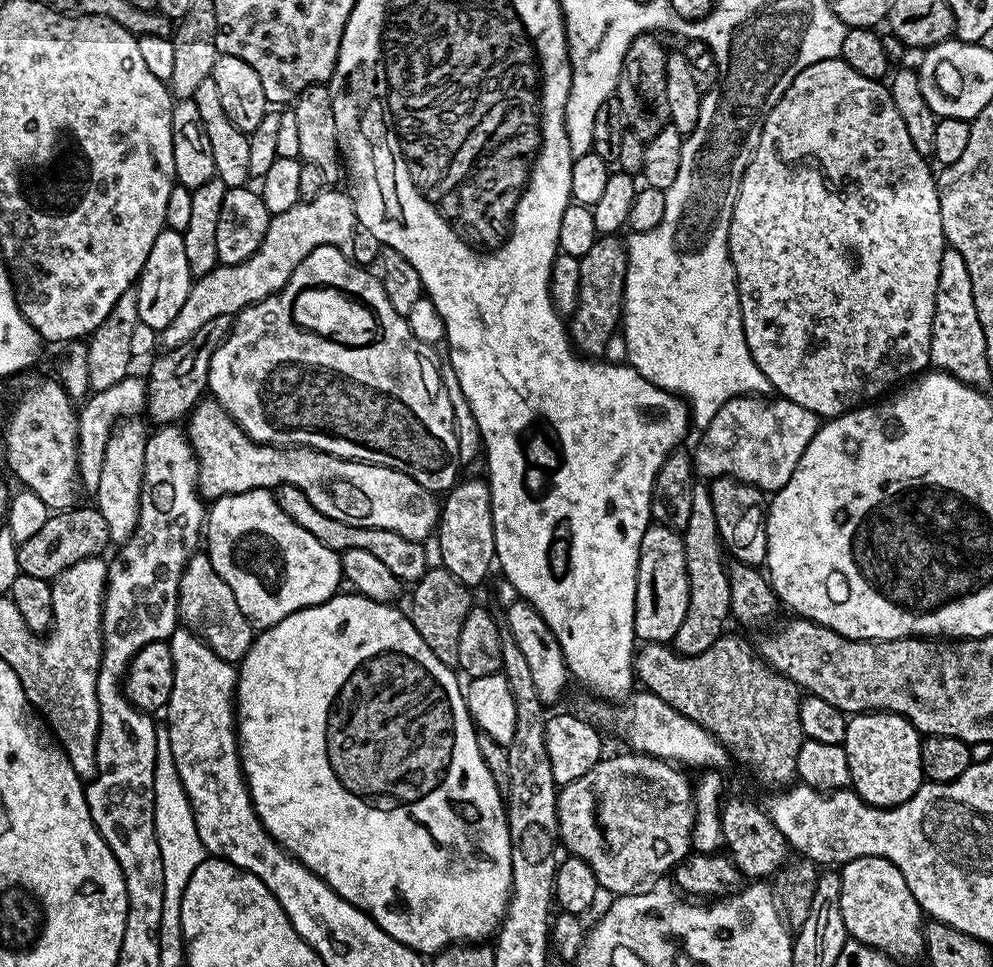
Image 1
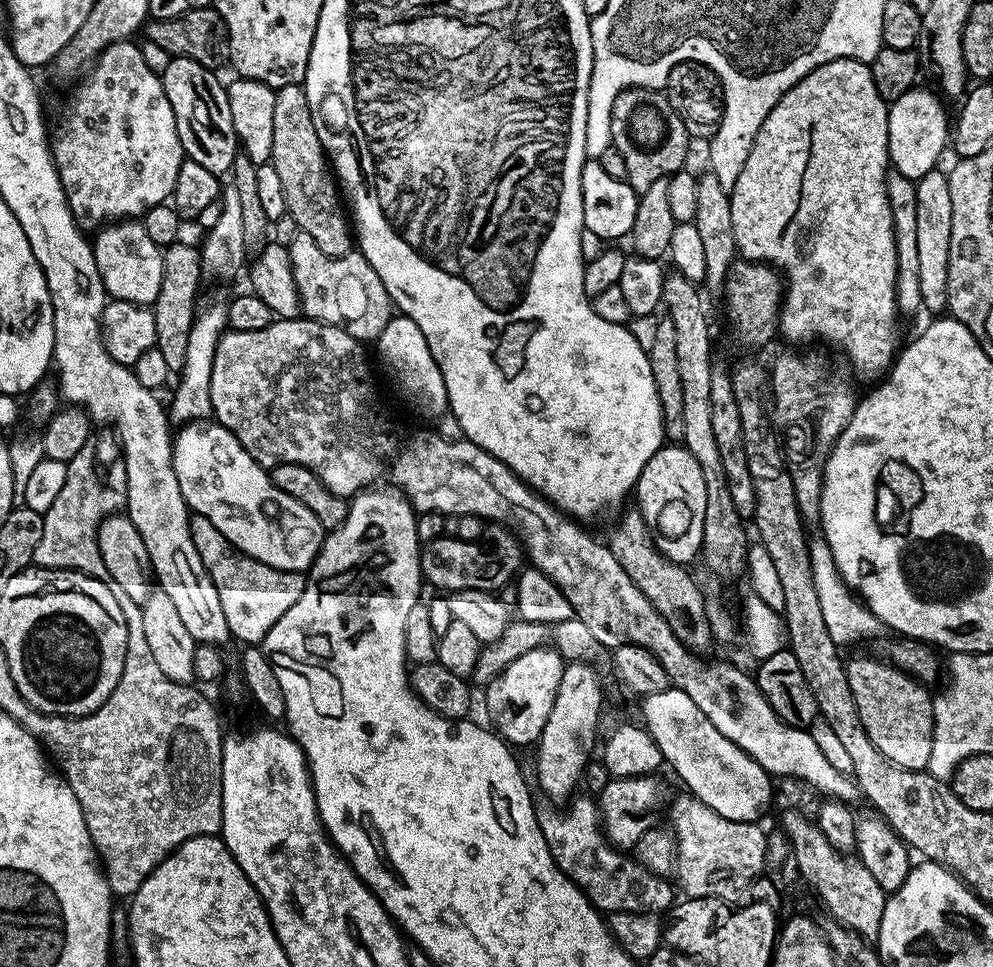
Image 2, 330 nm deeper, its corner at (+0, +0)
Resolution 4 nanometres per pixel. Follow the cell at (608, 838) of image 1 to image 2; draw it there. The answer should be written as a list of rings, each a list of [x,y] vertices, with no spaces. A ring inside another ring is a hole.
[[[683,794],[671,801],[670,807],[667,809],[666,816],[667,819],[672,819],[672,824],[670,823],[670,831],[673,836],[676,837],[676,863],[674,865],[674,877],[676,876],[675,883],[678,885],[680,883],[680,888],[684,891],[683,895],[685,897],[691,898],[693,896],[719,896],[721,898],[729,898],[735,892],[740,892],[749,887],[763,873],[764,871],[764,859],[766,858],[766,846],[768,845],[768,838],[765,829],[760,829],[761,825],[759,823],[748,823],[746,821],[731,821],[729,818],[720,817],[717,813],[706,806],[699,800],[698,797],[691,794]]]

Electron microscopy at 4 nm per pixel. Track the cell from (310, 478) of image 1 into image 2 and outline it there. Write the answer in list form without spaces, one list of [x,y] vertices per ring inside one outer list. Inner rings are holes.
[[[496,530],[492,536],[489,548],[479,548],[481,545],[475,540],[461,540],[455,535],[440,536],[423,545],[420,554],[420,570],[425,581],[428,580],[445,593],[478,590],[479,592],[495,593],[504,583],[511,581],[521,571],[526,553],[521,541],[511,531]]]

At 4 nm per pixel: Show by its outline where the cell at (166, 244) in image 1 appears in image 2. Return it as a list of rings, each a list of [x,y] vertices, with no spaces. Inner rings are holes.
[[[112,222],[101,227],[95,236],[92,253],[98,274],[102,274],[105,293],[113,300],[125,300],[131,304],[155,304],[164,277],[164,253],[146,235],[143,223]]]

